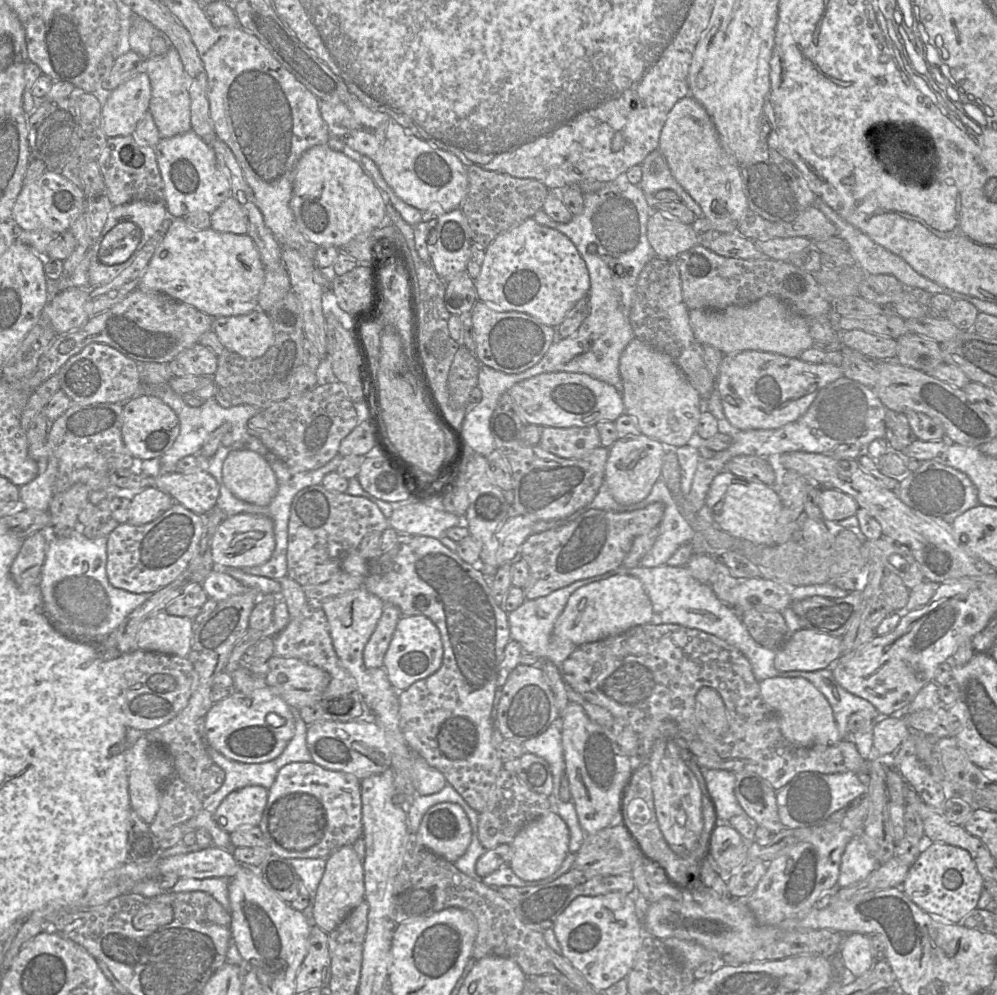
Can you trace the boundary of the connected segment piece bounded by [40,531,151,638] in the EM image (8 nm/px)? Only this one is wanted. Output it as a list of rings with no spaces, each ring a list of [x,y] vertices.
[[[79,531],[68,537],[52,537],[49,540],[46,558],[42,569],[40,589],[43,600],[50,610],[54,622],[66,632],[106,637],[115,631],[124,619],[140,607],[151,594],[134,593],[114,587],[106,572],[107,538],[90,539]]]

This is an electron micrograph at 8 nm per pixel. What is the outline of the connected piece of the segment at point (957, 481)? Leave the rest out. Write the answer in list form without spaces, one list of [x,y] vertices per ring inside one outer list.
[[[938,460],[920,462],[920,466],[913,471],[908,471],[900,480],[897,489],[894,489],[907,506],[951,524],[956,517],[979,504],[977,489],[965,473]]]

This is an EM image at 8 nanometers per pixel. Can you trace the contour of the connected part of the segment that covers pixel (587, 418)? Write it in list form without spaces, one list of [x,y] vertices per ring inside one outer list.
[[[541,373],[515,384],[508,394],[514,411],[525,423],[545,427],[593,426],[601,421],[615,421],[625,413],[620,391],[583,373]]]

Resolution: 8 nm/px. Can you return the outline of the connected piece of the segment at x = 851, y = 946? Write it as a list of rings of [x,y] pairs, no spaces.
[[[850,933],[846,935],[839,950],[839,957],[846,970],[858,978],[866,973],[876,961],[871,953],[871,943],[868,935]]]

